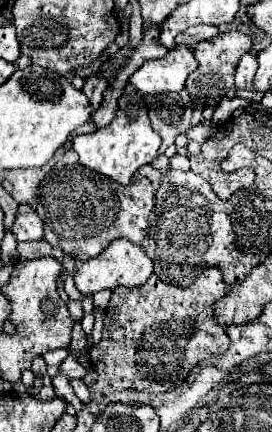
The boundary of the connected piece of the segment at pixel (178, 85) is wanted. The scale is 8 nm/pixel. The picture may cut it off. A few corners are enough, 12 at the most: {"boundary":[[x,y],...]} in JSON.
{"boundary":[[188,45],[144,61],[130,77],[140,93],[182,91],[198,67]]}

